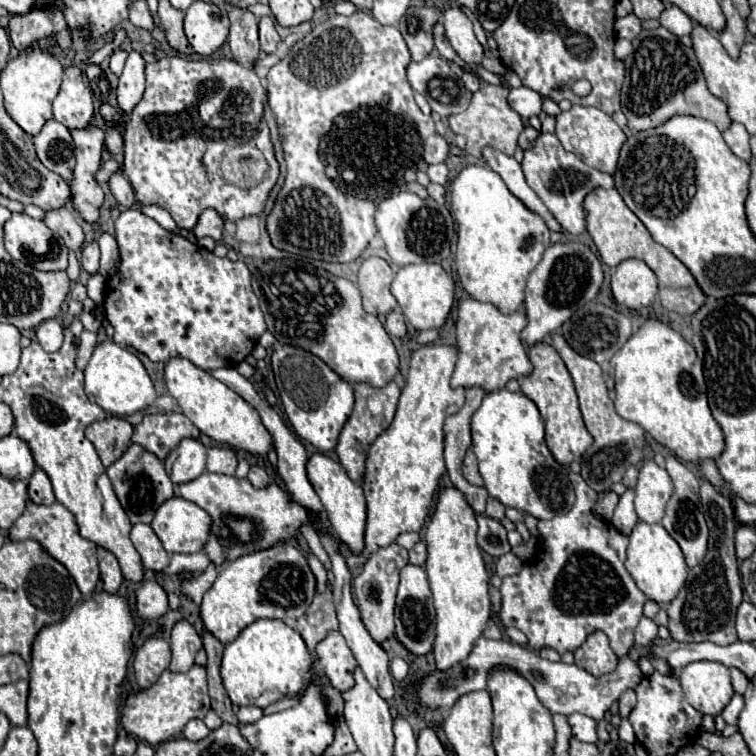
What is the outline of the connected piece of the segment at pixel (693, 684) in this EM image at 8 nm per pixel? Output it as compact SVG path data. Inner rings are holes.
M696 661L680 671L680 685L688 703L704 715L718 715L730 703L734 691L730 669L714 661Z

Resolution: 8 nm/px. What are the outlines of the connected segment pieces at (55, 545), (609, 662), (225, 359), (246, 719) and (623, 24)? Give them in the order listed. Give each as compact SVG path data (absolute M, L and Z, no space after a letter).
M28 501L24 513L8 529L8 539L10 541L26 541L26 539L38 541L50 557L54 557L56 561L60 561L68 569L68 573L72 575L72 579L76 581L76 585L84 597L88 597L88 593L94 593L94 587L100 579L96 545L78 535L74 515L64 505L60 505L58 501L54 505L36 505L36 503Z
M602 631L592 633L582 647L578 647L576 665L584 671L592 673L594 677L602 677L606 673L612 673L618 665L618 657L608 645L608 637Z
M136 207L124 209L116 219L116 241L120 249L120 263L106 279L104 309L106 319L114 327L114 341L118 345L138 349L154 363L184 357L206 371L236 367L252 353L258 337L266 331L266 323L258 297L250 289L252 275L242 261L216 257L212 251L204 247L200 249L188 239L168 233Z
M240 707L240 711L238 711L238 721L240 723L254 723L260 717L262 717L260 707Z
M634 13L616 19L616 33L618 33L618 37L634 39L640 31L642 31L642 21Z

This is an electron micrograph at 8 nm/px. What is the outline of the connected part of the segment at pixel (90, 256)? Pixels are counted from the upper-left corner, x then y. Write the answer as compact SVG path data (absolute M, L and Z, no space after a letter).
M92 241L92 243L86 243L84 249L82 249L82 255L80 255L80 263L82 267L94 275L98 273L98 263L100 263L100 249L98 249L98 243Z

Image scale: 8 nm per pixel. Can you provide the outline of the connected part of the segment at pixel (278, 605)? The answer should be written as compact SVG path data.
M280 543L272 549L244 555L226 565L204 595L200 617L204 629L226 645L256 619L298 619L304 615L314 595L316 579L308 567L306 557L294 545Z

